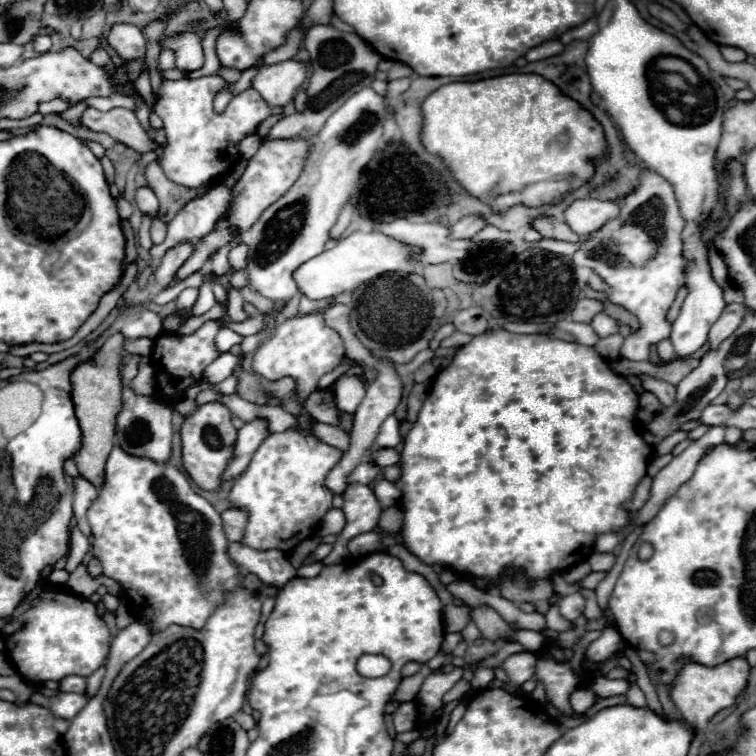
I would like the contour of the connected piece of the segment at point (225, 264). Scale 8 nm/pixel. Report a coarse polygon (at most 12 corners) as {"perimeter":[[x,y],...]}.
{"perimeter":[[232,244],[220,248],[210,256],[212,270],[218,276],[228,276],[232,266],[228,250]]}

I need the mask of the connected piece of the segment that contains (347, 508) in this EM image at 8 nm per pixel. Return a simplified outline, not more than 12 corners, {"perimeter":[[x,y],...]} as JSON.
{"perimeter":[[370,486],[344,492],[346,528],[324,558],[344,560],[348,540],[378,526],[382,508]]}

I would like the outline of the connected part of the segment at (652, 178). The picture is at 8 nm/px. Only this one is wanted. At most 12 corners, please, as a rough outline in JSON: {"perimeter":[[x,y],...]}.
{"perimeter":[[650,168],[572,260],[640,320],[620,358],[670,338],[686,220]]}

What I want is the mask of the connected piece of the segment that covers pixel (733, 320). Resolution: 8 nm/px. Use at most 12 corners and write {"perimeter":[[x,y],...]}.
{"perimeter":[[728,304],[710,330],[710,344],[720,346],[744,320],[744,304]]}

